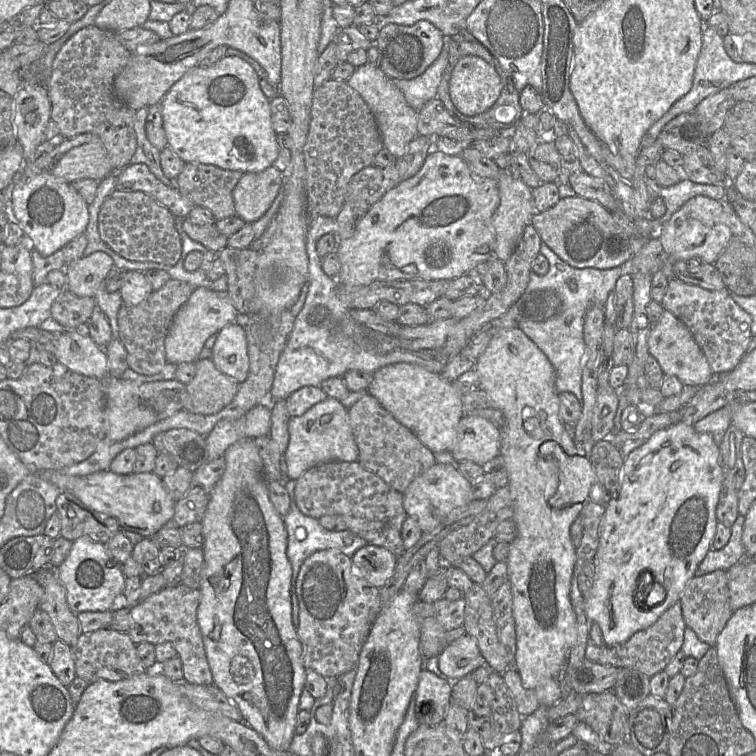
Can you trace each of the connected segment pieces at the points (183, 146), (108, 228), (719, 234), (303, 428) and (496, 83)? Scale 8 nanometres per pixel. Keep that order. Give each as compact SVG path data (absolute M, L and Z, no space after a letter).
M226 55L210 67L192 68L173 84L160 103L168 147L185 163L212 164L225 170L258 173L271 167L278 157L270 100L260 88L256 71L240 57Z
M114 190L106 197L98 216L98 230L101 239L129 261L175 265L181 257L182 240L175 226L175 216L141 191Z
M698 195L678 209L653 237L660 239L667 256L675 261L699 258L704 263L715 264L733 235L725 223L724 201Z
M335 398L315 404L303 415L291 417L289 441L284 453L286 478L296 480L313 466L330 462L358 462L359 450L349 424L347 409Z
M464 56L454 67L449 94L455 107L466 116L488 111L502 91L501 79L492 65L477 56Z

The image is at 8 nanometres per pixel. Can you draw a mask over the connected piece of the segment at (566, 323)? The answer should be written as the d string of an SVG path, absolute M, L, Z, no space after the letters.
M543 241L540 246L540 254L547 258L549 271L546 275L540 276L532 270L526 291L554 289L562 300L562 310L546 321L521 322L518 328L544 352L552 363L556 373L555 387L558 393L573 393L583 406L582 375L586 352L584 340L585 314L592 305L605 306L609 293L615 290L617 280L628 273L628 269L625 266L610 269L575 268L563 261Z

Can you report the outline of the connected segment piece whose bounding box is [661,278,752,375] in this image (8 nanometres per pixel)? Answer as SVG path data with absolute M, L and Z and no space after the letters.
M670 278L661 304L690 330L714 375L732 371L741 363L752 339L752 317L732 299L727 289L707 290Z

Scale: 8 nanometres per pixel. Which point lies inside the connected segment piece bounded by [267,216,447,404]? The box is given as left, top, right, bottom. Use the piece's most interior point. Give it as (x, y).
(326, 341)

